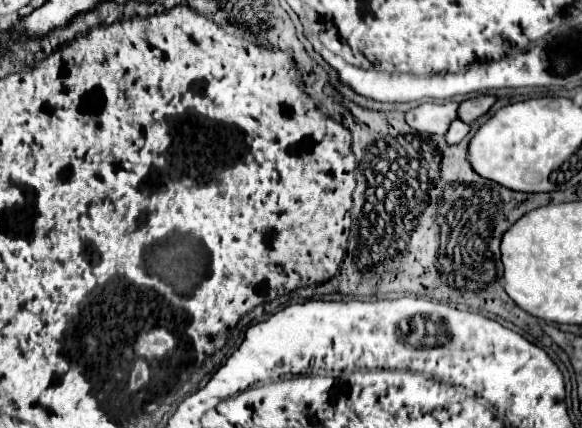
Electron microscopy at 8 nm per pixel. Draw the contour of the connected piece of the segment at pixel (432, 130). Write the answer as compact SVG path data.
M449 101L449 103L423 103L415 109L407 111L407 123L417 129L419 133L427 135L445 135L451 121L457 117L459 103Z

